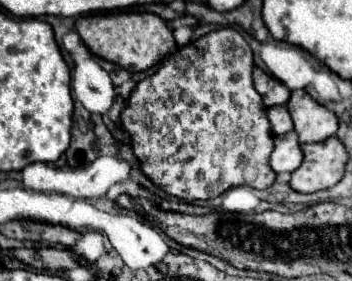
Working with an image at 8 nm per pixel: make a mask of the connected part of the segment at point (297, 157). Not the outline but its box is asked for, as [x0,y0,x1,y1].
[271,131,303,173]

